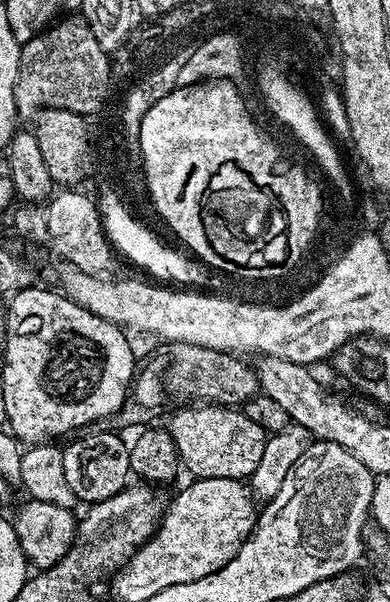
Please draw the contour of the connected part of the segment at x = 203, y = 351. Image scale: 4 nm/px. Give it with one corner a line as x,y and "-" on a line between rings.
163,341
152,356
139,367
130,389
132,408
146,414
156,404
156,397
165,389
172,397
188,402
203,402
238,406
247,403
259,393
255,369
235,353
211,350
194,343

